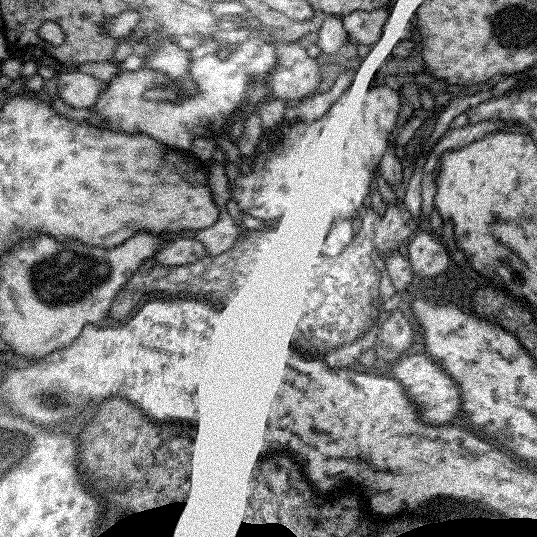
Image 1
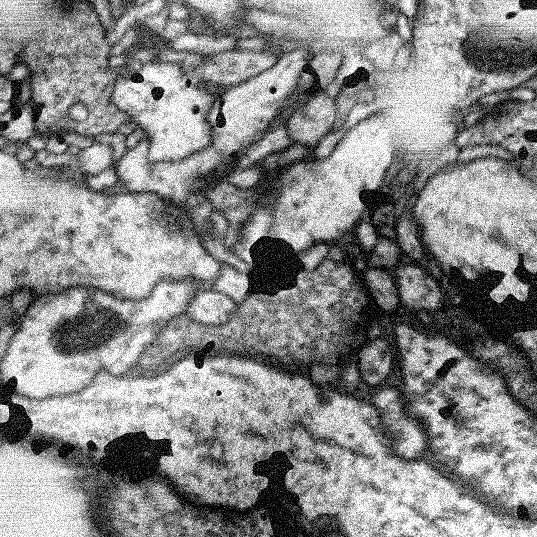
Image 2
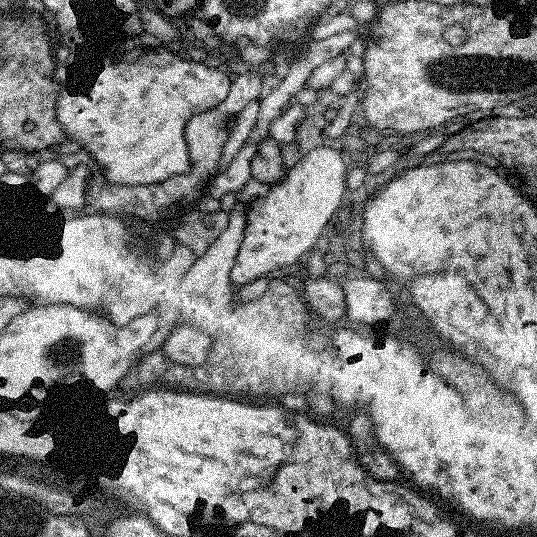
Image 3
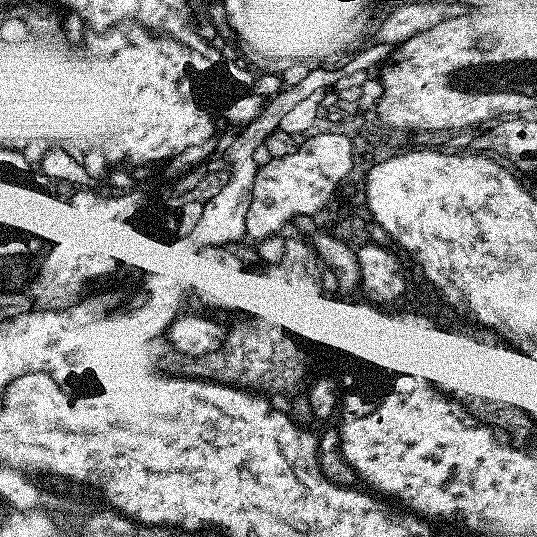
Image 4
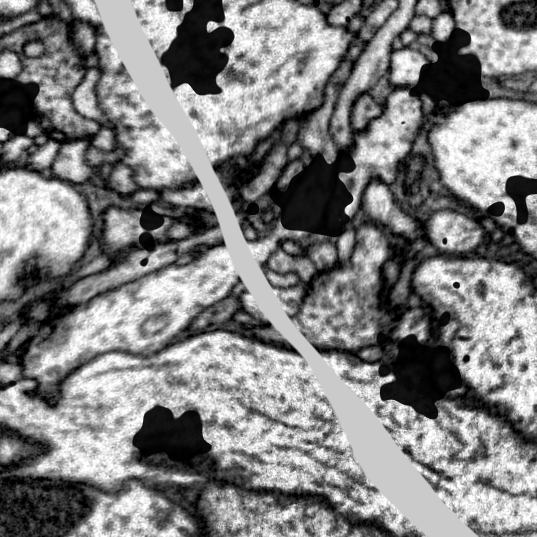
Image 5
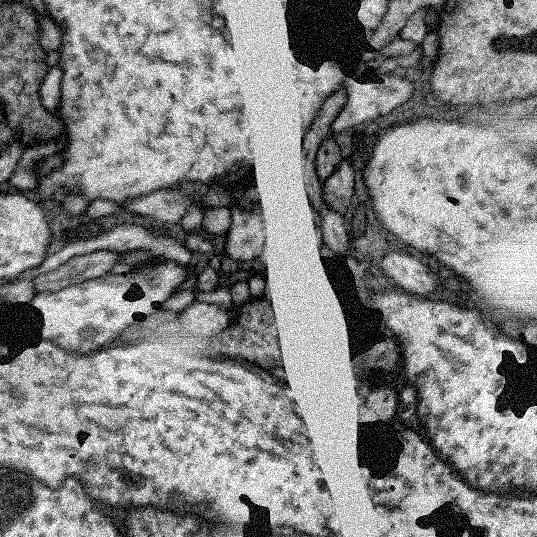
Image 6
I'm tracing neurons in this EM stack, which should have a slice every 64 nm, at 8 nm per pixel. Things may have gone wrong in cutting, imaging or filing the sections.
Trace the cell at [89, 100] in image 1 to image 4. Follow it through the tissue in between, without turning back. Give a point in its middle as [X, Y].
[94, 166]

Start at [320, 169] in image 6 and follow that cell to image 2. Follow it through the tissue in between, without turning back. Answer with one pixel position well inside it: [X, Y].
[315, 121]

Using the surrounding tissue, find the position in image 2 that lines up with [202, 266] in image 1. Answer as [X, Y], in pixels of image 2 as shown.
[234, 321]

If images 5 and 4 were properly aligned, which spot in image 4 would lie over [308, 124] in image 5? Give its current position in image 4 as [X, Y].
[233, 153]

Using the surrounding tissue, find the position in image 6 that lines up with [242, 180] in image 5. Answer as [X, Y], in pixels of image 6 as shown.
[190, 199]

